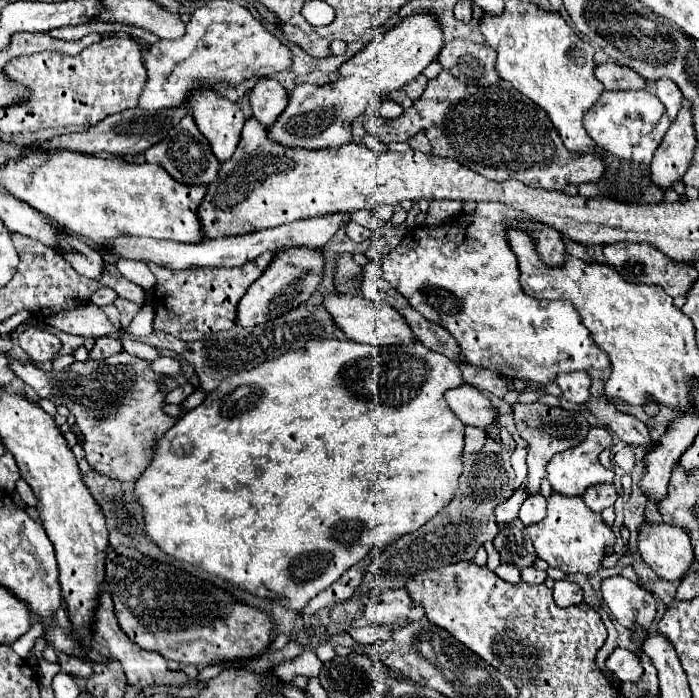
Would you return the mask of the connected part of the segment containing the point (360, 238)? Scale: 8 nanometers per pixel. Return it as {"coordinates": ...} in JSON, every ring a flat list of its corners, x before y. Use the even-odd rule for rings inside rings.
{"coordinates":[[348,222,348,224,346,224,346,234,348,234,354,242,364,242,364,240,368,240,368,238,372,236,372,232,370,232,368,228,364,228,364,226,356,224,356,222]]}

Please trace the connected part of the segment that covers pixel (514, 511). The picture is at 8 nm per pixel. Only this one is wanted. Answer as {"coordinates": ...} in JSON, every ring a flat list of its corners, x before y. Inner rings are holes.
{"coordinates":[[520,486,520,488,514,492,514,496,510,496,508,500,502,502,502,508,494,510,494,516,496,516,496,522,498,522,498,524,510,522,510,520,514,520,514,518,518,516,518,510,520,510,524,498,526,498,522,492,524,492,524,490,522,490,522,486]]}

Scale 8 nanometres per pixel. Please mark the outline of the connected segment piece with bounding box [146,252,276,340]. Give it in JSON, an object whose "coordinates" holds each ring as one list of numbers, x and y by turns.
{"coordinates":[[264,252,262,256,238,266,238,268,186,268,186,270,170,270,170,268,162,268,156,264,148,264,148,268,156,274,158,284,154,288,154,296,152,296,152,304,156,308,156,318,154,318,154,328,168,332,180,340,200,340,206,338,214,332,220,330,228,330,236,324,236,304,240,302,240,298,244,296,244,292,248,290,248,286,264,272,264,268,274,260,274,252]]}

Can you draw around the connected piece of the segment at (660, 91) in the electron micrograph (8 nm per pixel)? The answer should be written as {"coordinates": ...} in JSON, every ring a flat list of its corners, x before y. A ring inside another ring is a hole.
{"coordinates":[[662,78,662,80,656,80,656,96,666,106,666,112,670,116,670,120,674,120,678,110,680,110,680,106,682,106,680,88,670,78]]}

